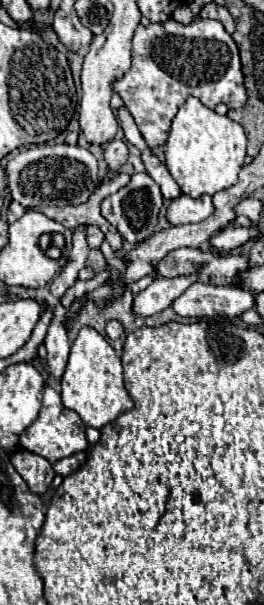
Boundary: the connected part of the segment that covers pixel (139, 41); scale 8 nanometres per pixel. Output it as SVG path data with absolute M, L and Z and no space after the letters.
M169 17L163 23L151 23L151 25L139 25L133 35L133 63L131 69L113 85L113 91L123 99L125 107L131 111L143 139L147 141L149 149L157 149L165 145L171 121L179 109L179 105L185 103L187 97L199 97L203 105L215 107L219 103L229 105L231 109L239 109L247 101L247 91L243 85L243 73L241 73L241 61L239 51L233 41L233 37L223 29L223 25L215 19L193 19L189 25L183 25Z

